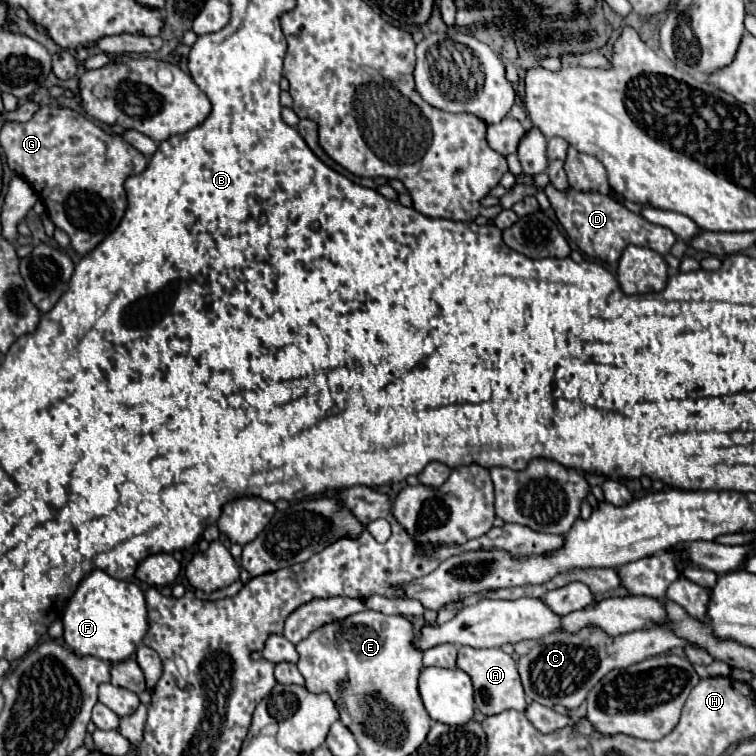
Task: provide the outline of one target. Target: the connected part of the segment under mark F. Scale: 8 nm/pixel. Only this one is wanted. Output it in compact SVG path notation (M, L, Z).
M94 570L82 580L64 610L64 640L76 656L98 656L108 662L122 662L136 652L148 630L146 600L134 582L124 582Z

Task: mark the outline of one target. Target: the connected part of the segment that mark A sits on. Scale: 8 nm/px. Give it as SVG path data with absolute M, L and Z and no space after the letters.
M460 646L458 648L458 668L464 670L472 682L474 682L474 700L476 700L476 710L480 710L486 718L496 716L504 710L526 710L526 696L524 688L520 682L520 674L516 668L516 662L502 652L500 648L486 648L486 650L476 650L470 646Z

